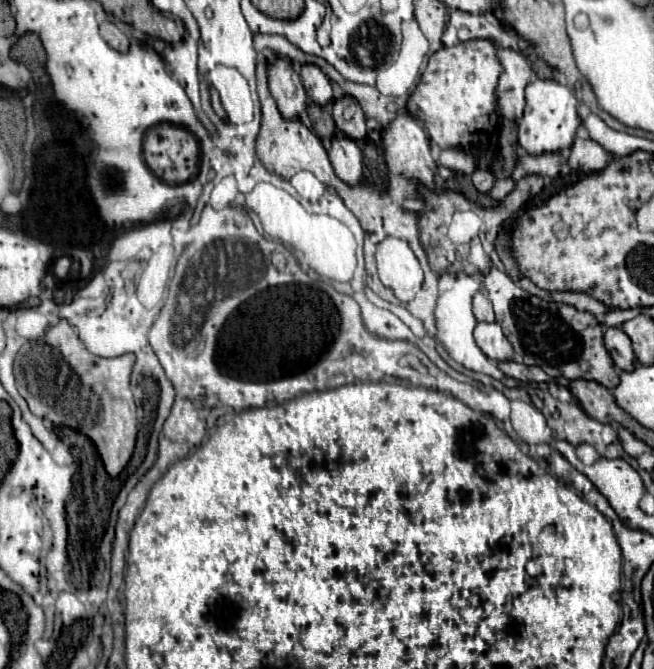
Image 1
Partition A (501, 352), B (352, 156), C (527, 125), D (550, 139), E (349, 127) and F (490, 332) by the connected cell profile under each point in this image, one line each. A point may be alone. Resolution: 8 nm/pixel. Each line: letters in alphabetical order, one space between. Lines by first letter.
A F
B
C D
E

